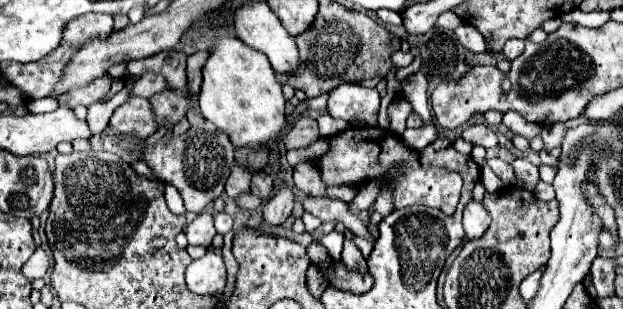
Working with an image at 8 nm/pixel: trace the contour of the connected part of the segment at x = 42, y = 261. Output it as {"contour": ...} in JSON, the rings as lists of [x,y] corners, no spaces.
{"contour":[[[37,247],[35,253],[22,267],[22,274],[30,280],[40,279],[45,276],[49,268],[49,261],[46,253],[41,247]]]}

